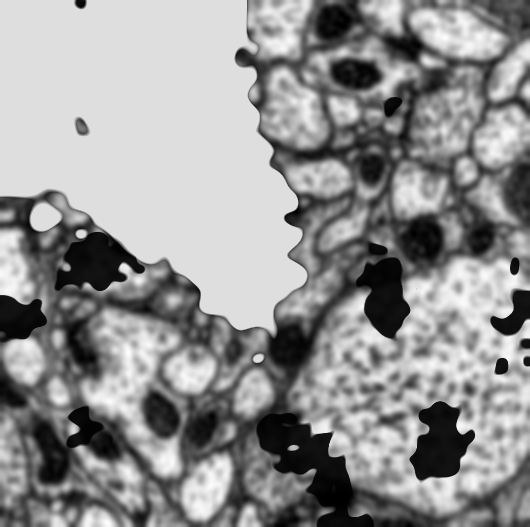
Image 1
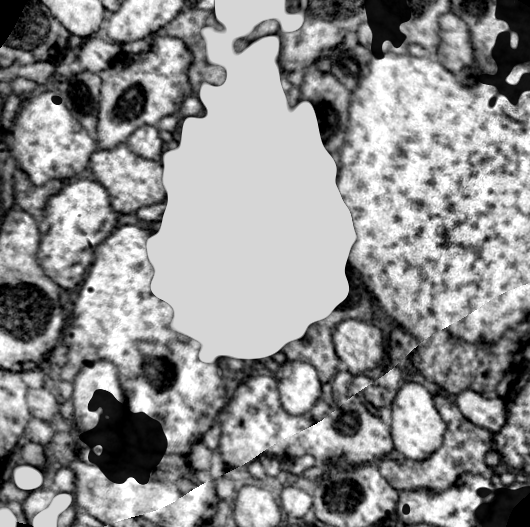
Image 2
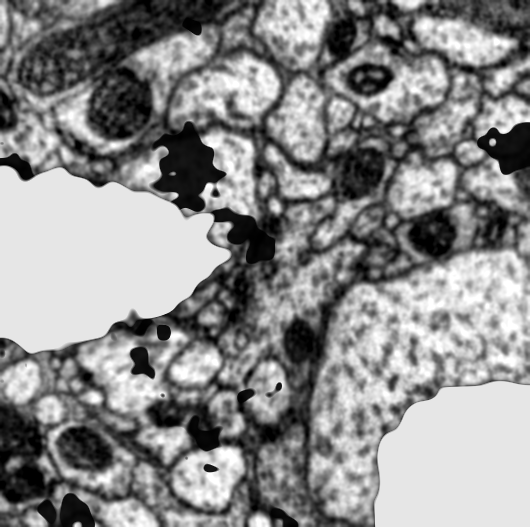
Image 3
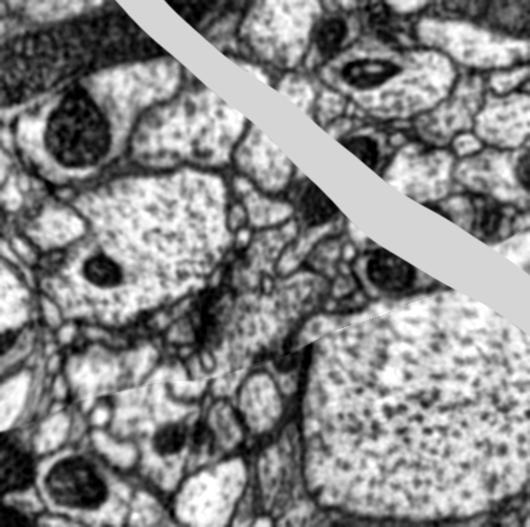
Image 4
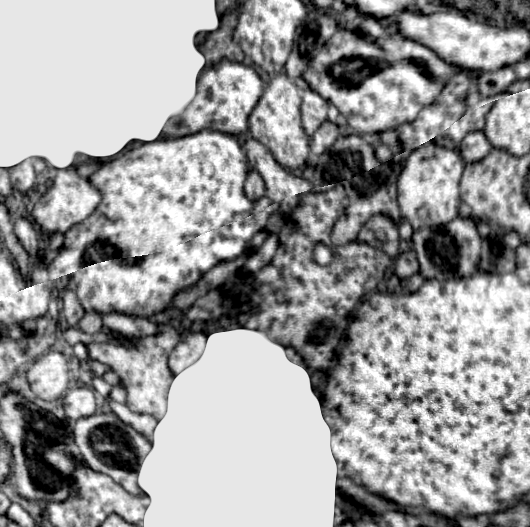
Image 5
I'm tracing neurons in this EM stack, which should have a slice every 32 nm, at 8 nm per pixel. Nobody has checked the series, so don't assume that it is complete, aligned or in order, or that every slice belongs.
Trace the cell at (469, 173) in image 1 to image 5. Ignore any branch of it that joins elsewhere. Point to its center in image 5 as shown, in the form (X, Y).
(475, 148)

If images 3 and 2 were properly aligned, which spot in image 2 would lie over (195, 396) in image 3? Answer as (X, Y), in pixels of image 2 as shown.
(323, 404)

